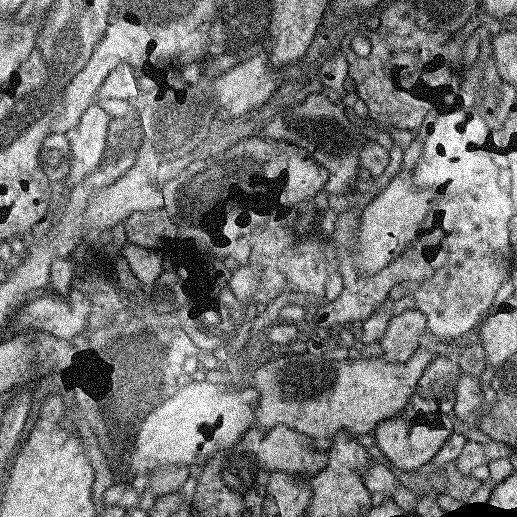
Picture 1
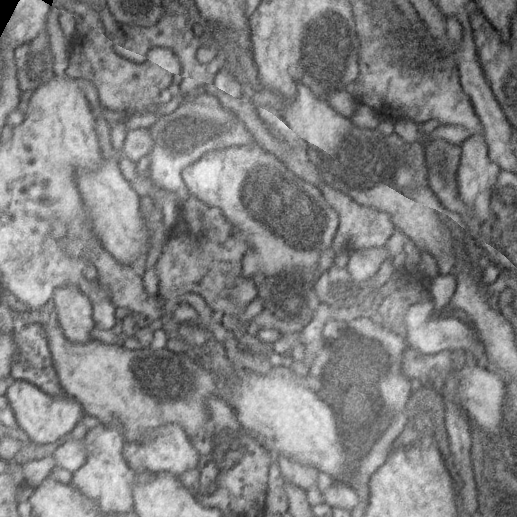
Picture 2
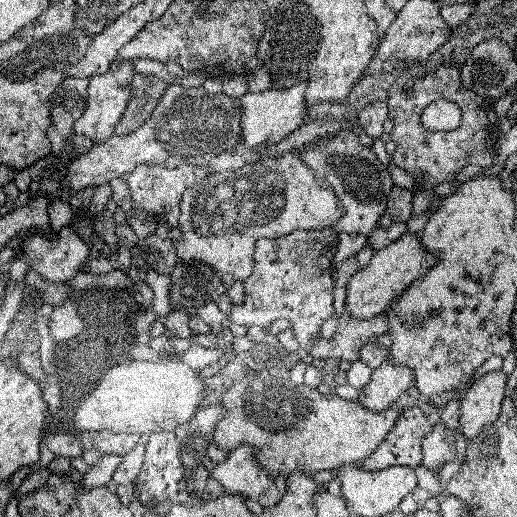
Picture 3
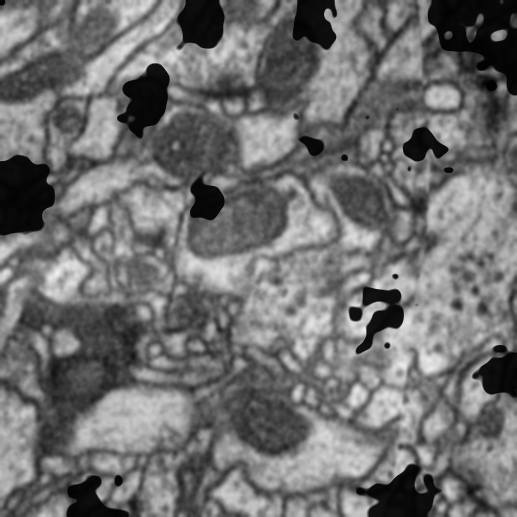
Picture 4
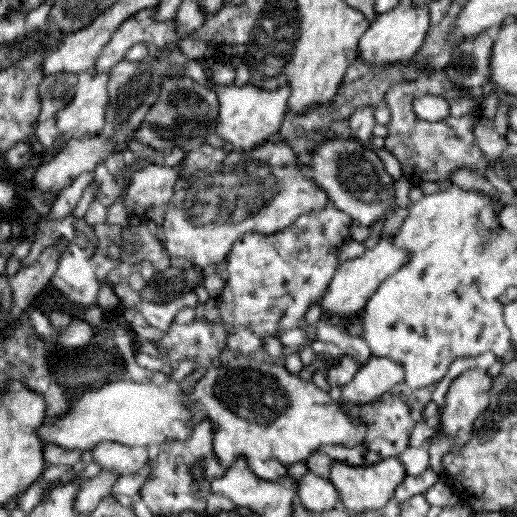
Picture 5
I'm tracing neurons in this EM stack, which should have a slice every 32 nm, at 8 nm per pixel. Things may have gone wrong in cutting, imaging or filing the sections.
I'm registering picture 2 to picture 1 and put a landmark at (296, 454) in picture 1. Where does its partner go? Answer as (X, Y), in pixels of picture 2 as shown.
(153, 450)

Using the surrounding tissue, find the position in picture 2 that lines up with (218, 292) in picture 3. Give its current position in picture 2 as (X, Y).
(266, 297)

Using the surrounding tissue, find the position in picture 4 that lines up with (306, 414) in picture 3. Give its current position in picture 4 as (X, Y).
(305, 434)

